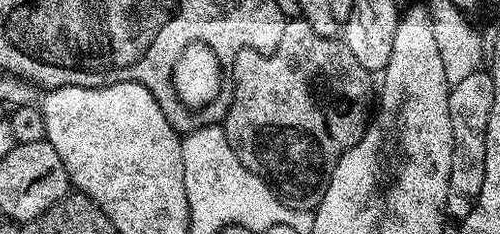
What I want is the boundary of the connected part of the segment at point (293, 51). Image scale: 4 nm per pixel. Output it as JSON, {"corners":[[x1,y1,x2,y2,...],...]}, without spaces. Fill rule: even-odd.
{"corners":[[300,19,286,20,283,27,283,39,279,39,279,47,275,47,273,53,263,54,254,49,244,49,239,51,236,57,233,58,231,68,233,68,234,81,233,97,228,98,229,110,225,112,223,122,227,143,235,151,239,163,243,163,243,167,247,167,247,171,259,175,259,179,263,179,268,183,278,202,284,208,286,205,289,209,316,210,317,205,327,191,327,183,331,183,331,175,335,171,339,159,348,149,355,147,355,143,359,143,359,139,365,133,366,125,371,120,371,98,375,93,375,85,373,89,373,81,369,78,372,77,370,70,365,69,363,63,359,63,359,59,355,59,355,55,351,55,351,51,345,46,344,40,315,35,315,31,311,31,308,23]]}

